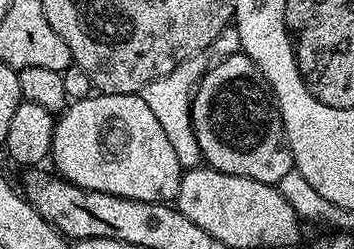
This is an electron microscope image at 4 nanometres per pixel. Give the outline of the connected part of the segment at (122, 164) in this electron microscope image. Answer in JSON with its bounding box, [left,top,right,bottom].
[51,93,183,203]

